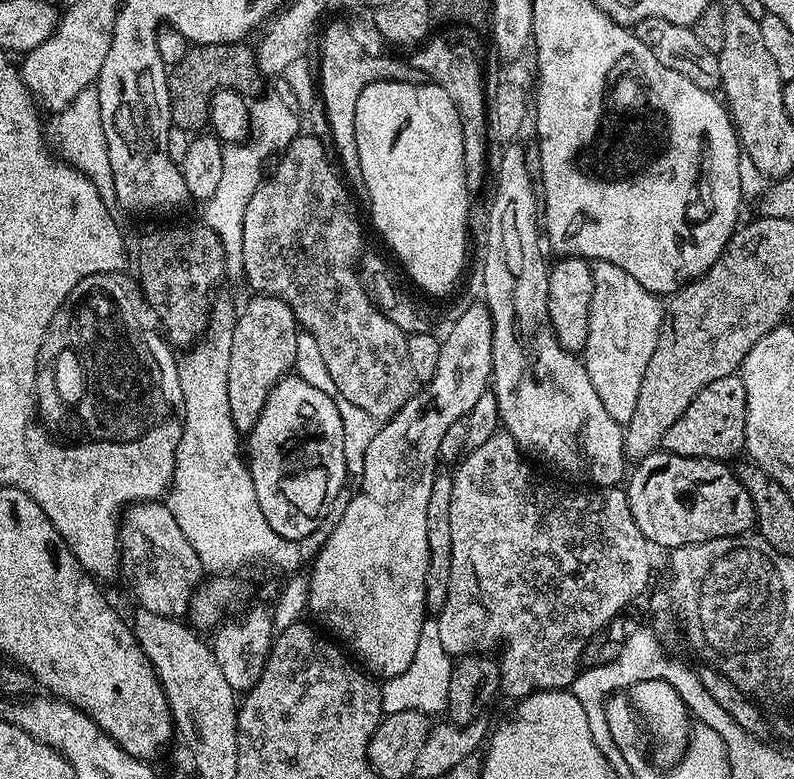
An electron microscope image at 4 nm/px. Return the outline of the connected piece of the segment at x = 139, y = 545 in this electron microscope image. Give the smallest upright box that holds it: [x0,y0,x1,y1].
[120,503,206,618]

